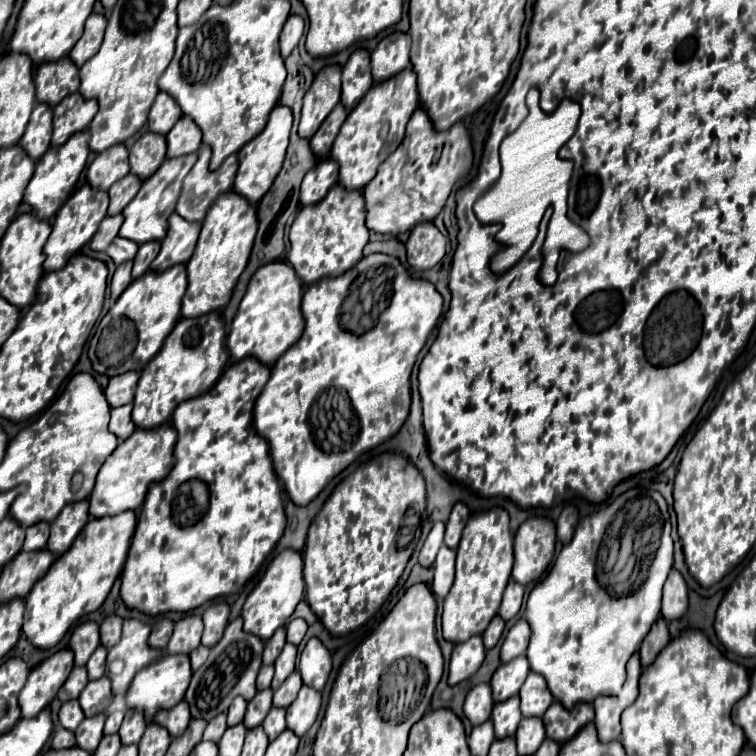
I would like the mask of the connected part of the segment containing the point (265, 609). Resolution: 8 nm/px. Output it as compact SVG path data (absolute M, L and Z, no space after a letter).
M282 550L266 568L262 580L256 584L256 588L248 594L242 618L244 618L244 630L250 634L256 634L262 640L268 640L276 628L284 626L286 620L296 610L298 602L304 596L304 576L302 576L302 554L296 550Z

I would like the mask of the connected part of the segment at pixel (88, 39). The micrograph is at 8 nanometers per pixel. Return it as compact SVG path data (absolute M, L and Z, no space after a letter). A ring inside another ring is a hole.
M90 14L82 38L76 42L76 46L70 50L72 62L80 68L88 58L92 58L104 38L104 28L106 28L106 16L104 14Z

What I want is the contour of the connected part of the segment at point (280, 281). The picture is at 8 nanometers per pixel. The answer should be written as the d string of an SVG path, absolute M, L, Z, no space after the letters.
M276 260L260 266L250 278L228 334L228 350L232 358L242 360L254 356L266 366L272 366L304 332L304 316L300 312L302 292L302 282L288 262Z

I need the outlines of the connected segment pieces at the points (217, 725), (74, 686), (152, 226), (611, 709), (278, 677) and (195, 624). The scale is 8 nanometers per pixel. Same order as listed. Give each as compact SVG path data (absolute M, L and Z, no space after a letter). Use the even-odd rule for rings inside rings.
M218 714L216 718L212 718L204 730L204 740L212 740L212 742L218 742L226 730L226 714Z
M74 668L68 676L68 680L64 682L64 686L58 690L58 698L60 702L66 702L66 700L74 700L78 698L78 694L82 692L82 688L88 684L88 676L86 676L86 668Z
M198 154L168 158L162 162L162 166L156 170L156 174L152 174L148 180L144 180L140 192L134 196L134 200L122 212L124 214L124 224L120 228L122 238L134 240L136 244L144 244L150 240L162 240L166 236L168 216L174 212L174 206L176 206L176 200L178 200L178 194L182 188L182 180L196 164L196 158L198 158Z
M638 652L632 654L626 670L628 670L628 678L626 678L622 692L618 696L600 696L592 702L592 706L596 710L594 724L598 728L600 742L612 742L612 740L620 738L620 714L638 696L638 678L642 672Z
M286 644L284 650L280 652L278 660L276 660L276 674L274 674L274 680L272 680L272 690L276 690L296 668L296 646L294 644Z
M186 616L176 622L174 634L166 646L168 654L190 654L194 648L200 646L202 636L202 618L200 616Z

